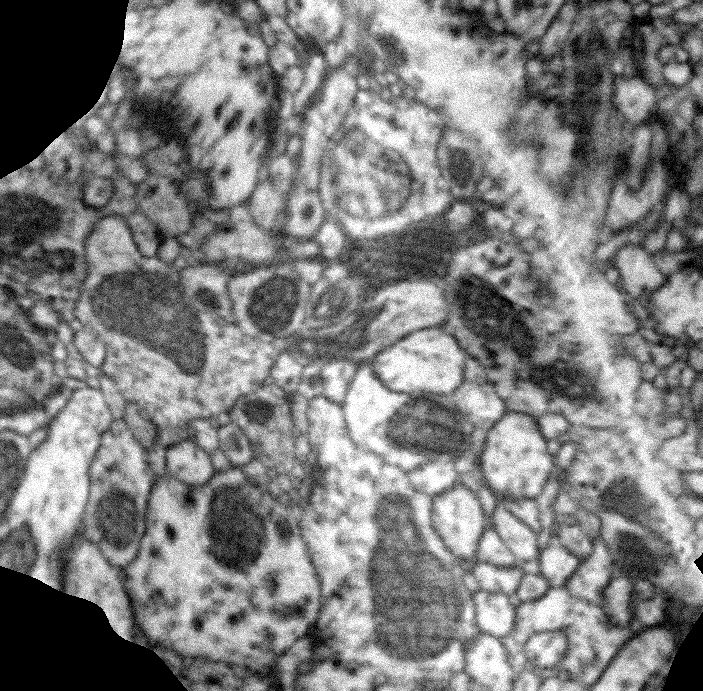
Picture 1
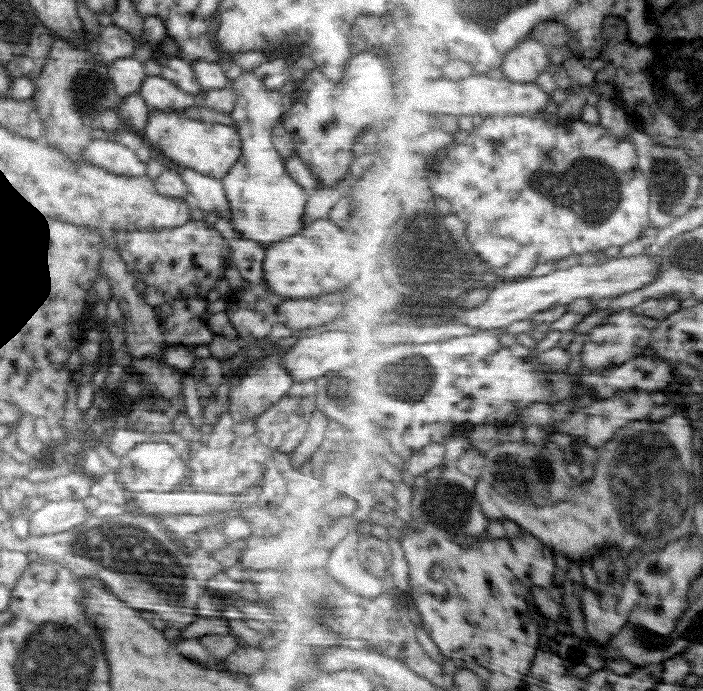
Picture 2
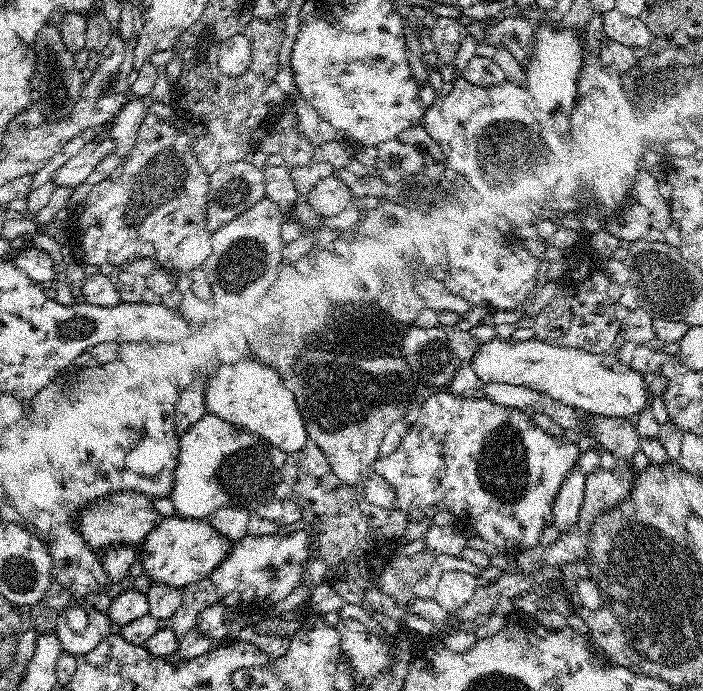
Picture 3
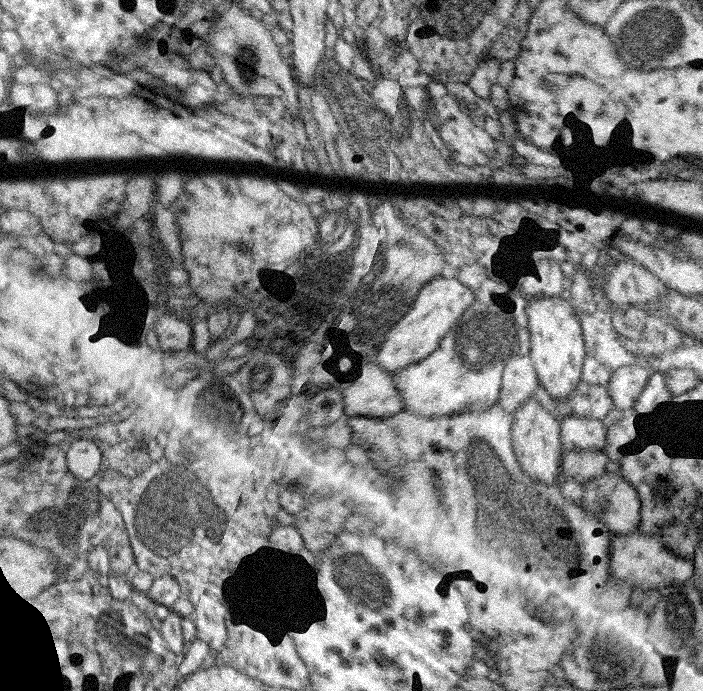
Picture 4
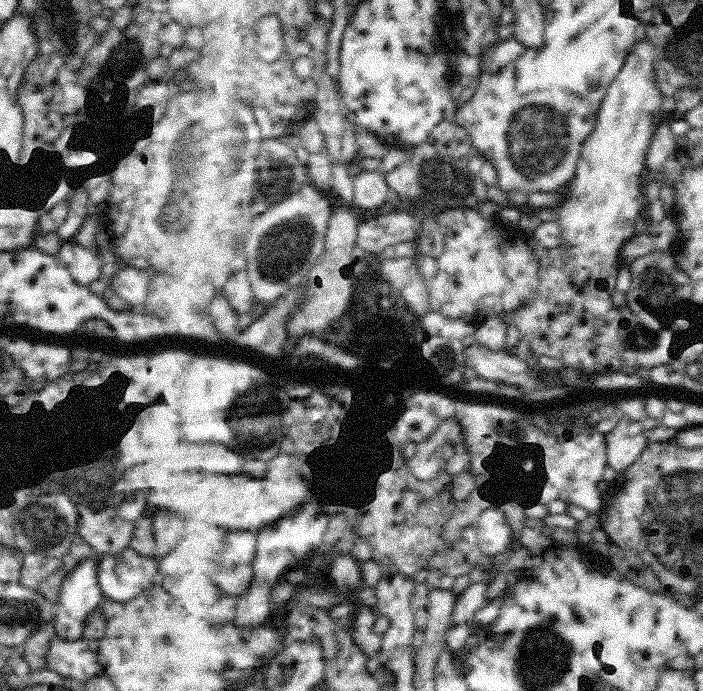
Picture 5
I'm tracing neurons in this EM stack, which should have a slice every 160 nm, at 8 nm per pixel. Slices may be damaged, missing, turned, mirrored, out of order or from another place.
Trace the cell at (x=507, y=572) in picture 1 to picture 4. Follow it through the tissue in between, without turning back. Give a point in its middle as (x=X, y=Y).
(x=585, y=465)

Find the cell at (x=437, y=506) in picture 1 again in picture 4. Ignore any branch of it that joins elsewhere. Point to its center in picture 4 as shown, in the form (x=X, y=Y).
(x=539, y=444)

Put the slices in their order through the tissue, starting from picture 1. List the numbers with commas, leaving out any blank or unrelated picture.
1, 4, 5, 3, 2

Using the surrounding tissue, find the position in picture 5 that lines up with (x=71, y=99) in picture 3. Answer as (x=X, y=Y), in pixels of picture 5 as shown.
(x=92, y=66)

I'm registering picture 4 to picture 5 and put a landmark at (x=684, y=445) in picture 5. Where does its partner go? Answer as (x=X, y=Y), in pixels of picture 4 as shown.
(x=381, y=48)

